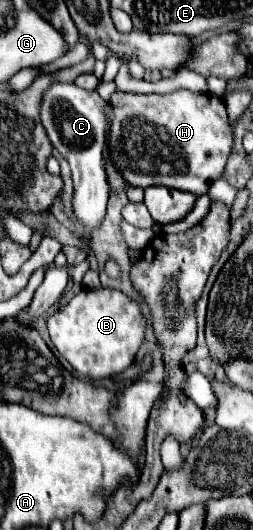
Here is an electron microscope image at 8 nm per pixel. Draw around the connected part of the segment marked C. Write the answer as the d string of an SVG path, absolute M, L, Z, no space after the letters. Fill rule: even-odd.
M53 84L45 92L43 106L41 106L41 122L47 130L47 136L71 166L73 214L77 222L89 230L97 230L101 226L109 200L109 184L101 158L103 134L107 128L103 108L105 108L105 100L101 100L97 90L83 90L75 84Z

